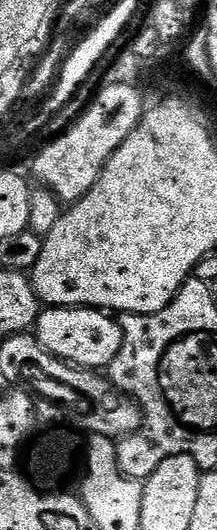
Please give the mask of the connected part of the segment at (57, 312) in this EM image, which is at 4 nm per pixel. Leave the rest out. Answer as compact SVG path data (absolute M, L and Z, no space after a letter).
M50 306L41 309L34 327L40 347L63 362L85 370L103 371L122 348L122 328L111 313L91 306Z

